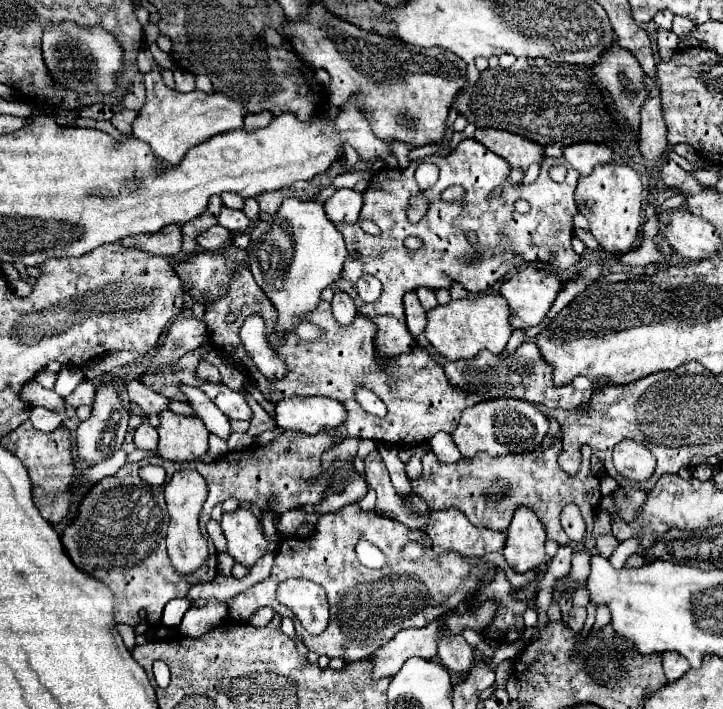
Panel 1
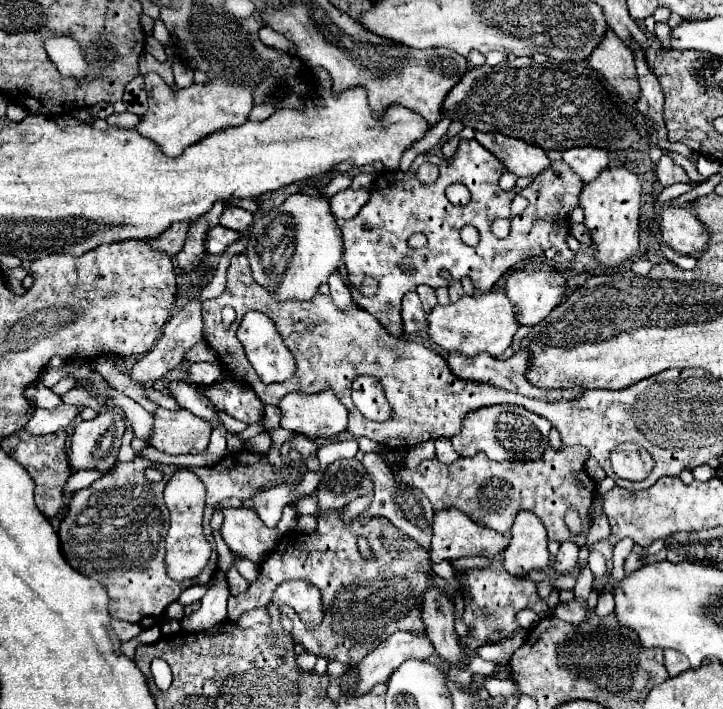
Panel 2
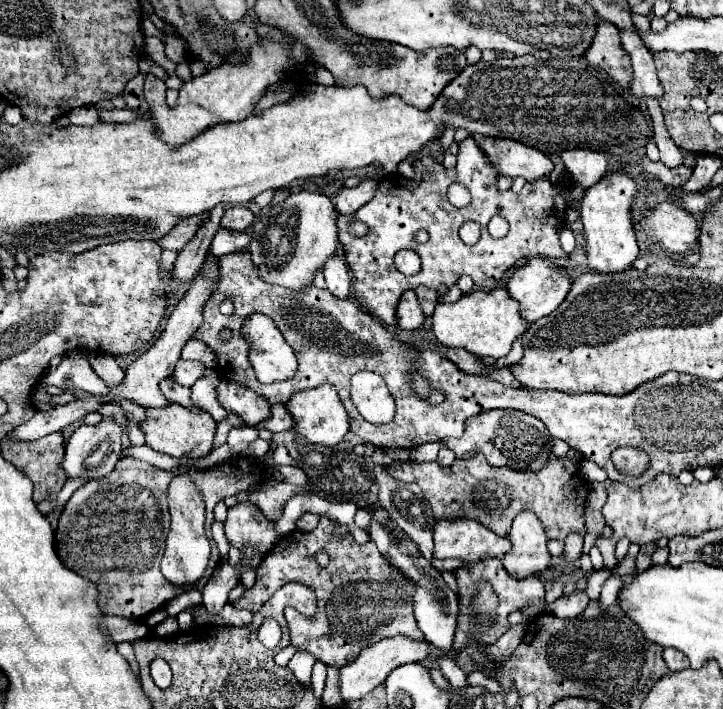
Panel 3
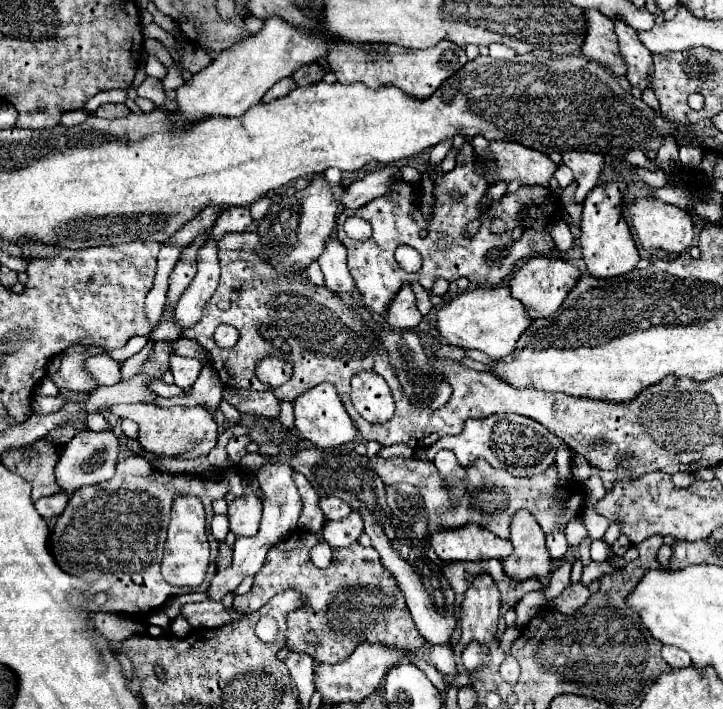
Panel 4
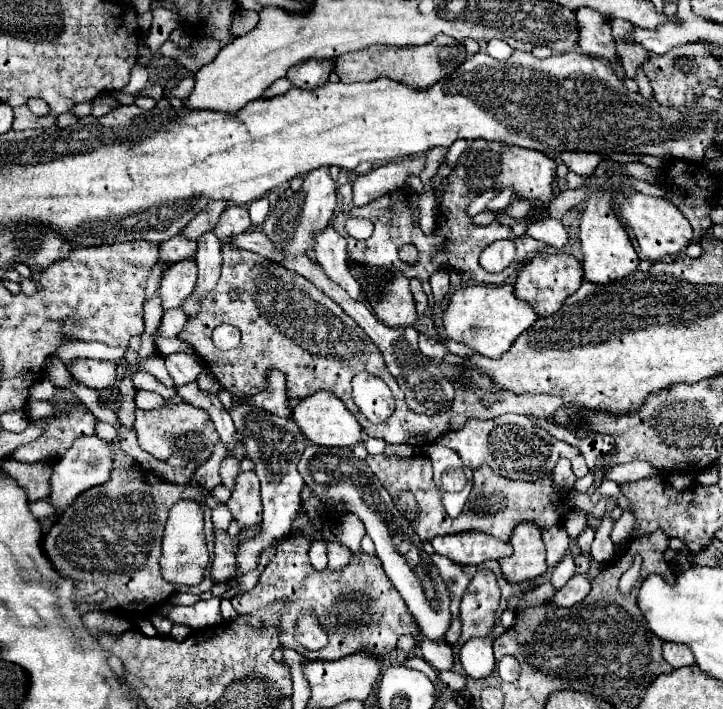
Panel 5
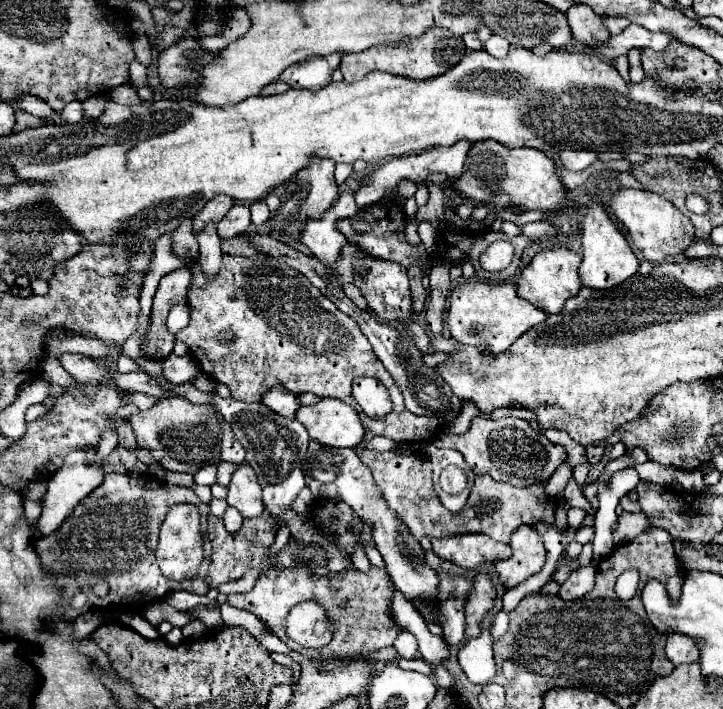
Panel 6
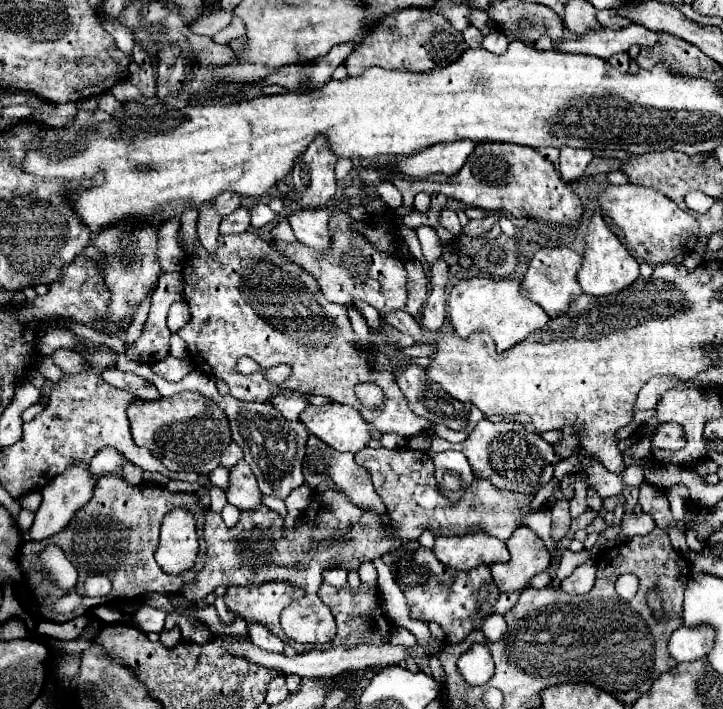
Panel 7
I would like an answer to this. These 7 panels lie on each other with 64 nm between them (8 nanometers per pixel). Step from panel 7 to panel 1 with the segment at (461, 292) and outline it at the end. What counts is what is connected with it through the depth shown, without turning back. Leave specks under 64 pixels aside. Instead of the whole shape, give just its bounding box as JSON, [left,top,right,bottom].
[424,294,512,360]

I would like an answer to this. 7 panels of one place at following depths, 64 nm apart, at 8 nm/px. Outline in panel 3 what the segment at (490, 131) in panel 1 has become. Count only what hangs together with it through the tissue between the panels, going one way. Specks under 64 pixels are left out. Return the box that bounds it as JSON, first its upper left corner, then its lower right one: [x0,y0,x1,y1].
[472,136,554,182]

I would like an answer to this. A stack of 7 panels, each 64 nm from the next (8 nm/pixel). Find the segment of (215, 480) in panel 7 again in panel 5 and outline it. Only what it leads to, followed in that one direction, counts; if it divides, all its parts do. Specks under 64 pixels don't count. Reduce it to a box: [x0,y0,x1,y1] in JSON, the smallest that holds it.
[220,456,240,490]

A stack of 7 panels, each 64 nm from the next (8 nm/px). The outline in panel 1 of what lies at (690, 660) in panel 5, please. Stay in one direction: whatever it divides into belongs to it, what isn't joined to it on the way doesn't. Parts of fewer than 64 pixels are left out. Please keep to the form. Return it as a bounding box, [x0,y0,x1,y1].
[662,652,690,682]

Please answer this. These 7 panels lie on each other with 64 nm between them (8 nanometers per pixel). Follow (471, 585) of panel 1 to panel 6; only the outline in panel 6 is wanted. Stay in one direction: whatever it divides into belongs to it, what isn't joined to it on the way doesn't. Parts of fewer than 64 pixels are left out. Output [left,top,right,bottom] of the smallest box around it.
[228,564,406,660]

